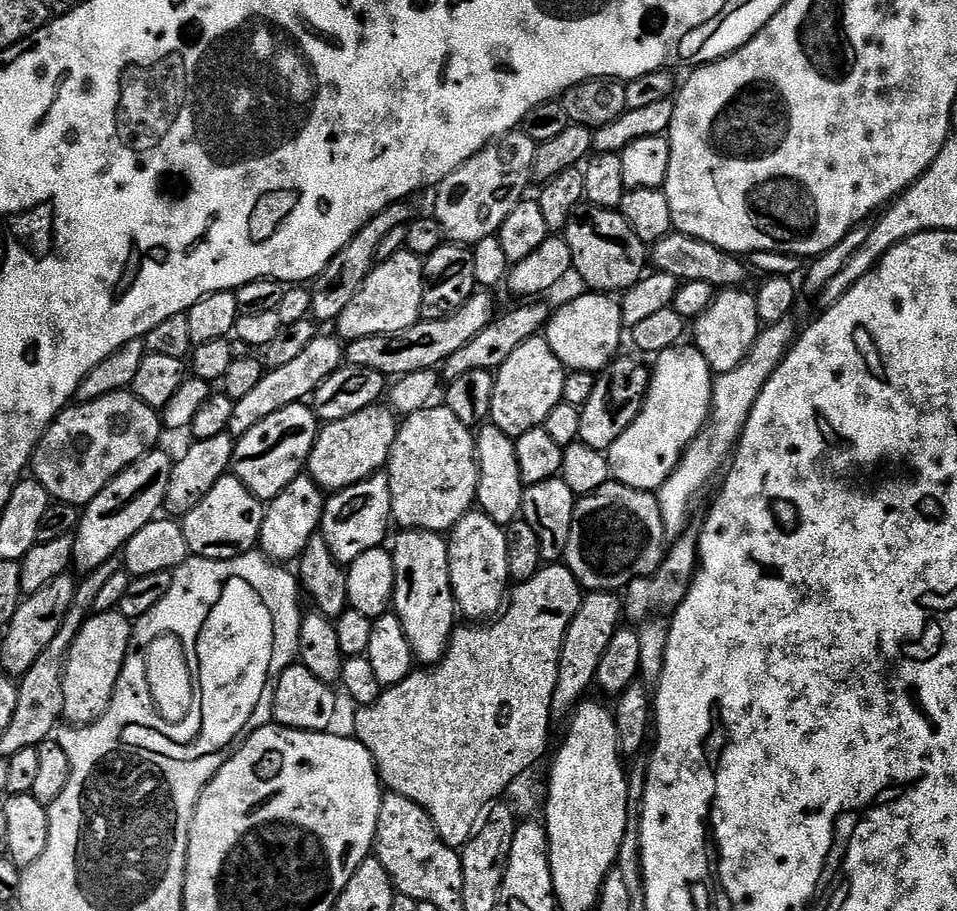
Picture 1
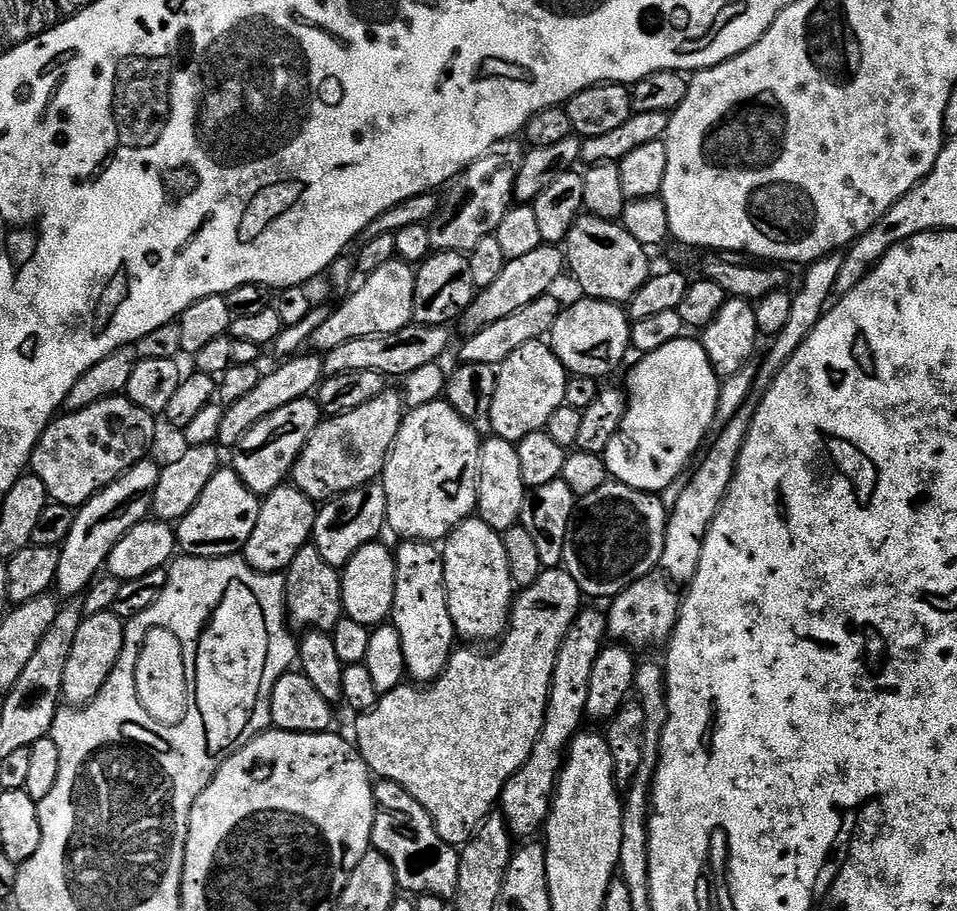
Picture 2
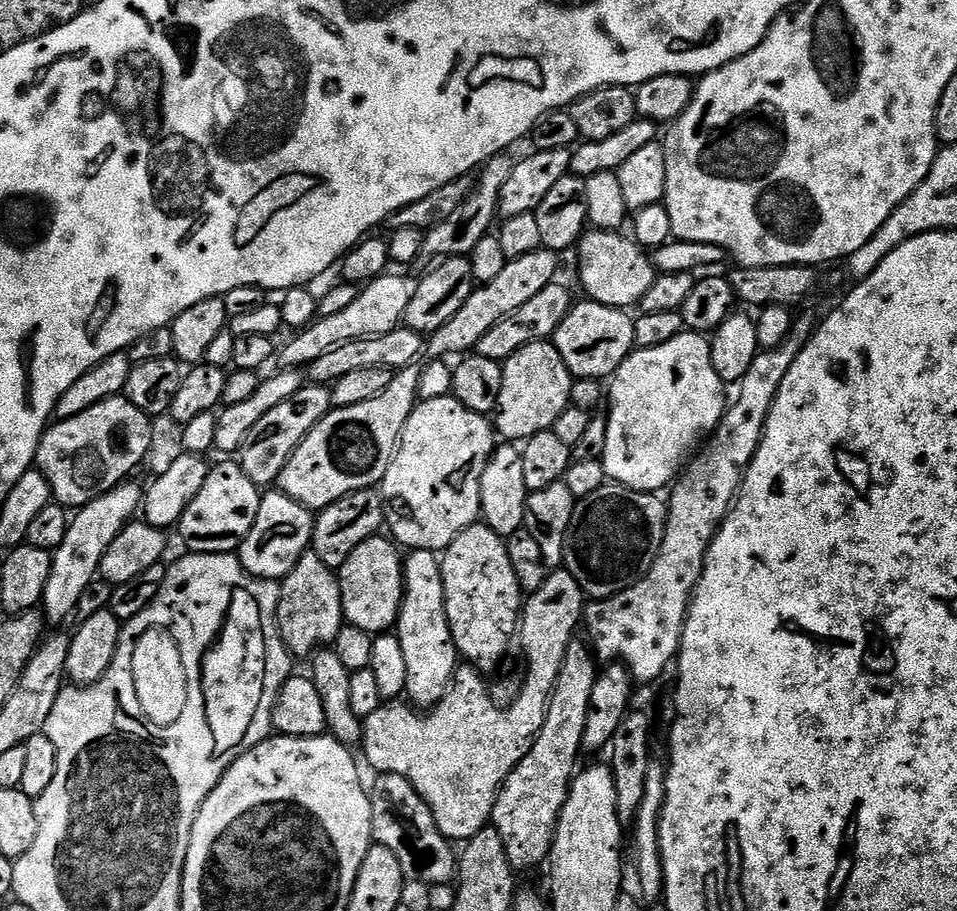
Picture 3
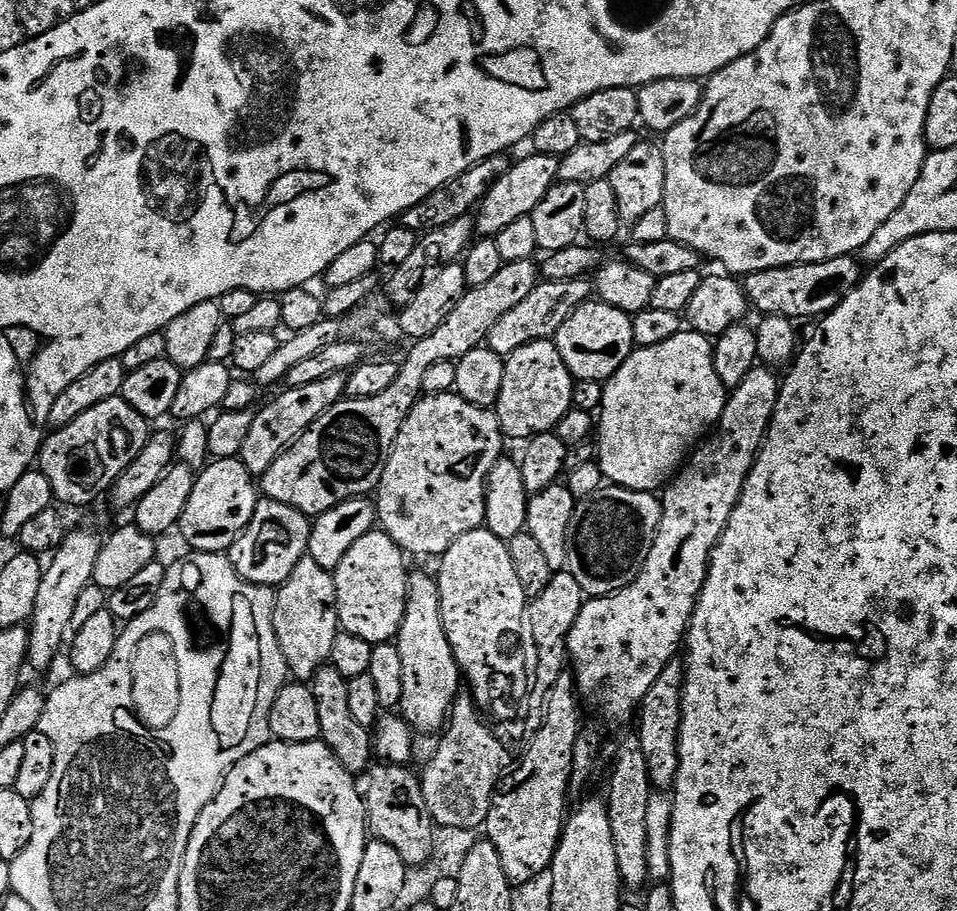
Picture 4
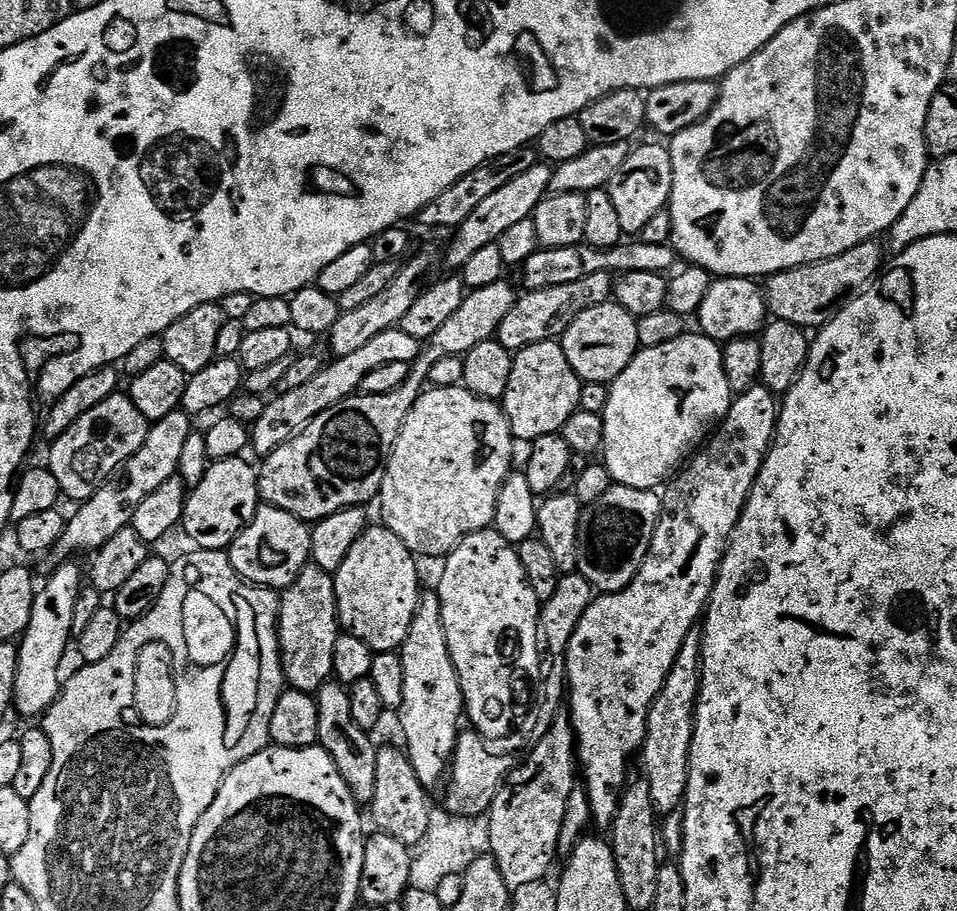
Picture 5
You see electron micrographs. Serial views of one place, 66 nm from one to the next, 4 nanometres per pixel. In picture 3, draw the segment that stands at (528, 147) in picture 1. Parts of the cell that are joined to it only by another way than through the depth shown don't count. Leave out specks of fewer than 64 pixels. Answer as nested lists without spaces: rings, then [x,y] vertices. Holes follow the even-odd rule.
[[[501,154],[491,156],[488,163],[479,169],[480,181],[479,178],[475,181],[472,192],[458,206],[458,210],[455,210],[454,214],[440,225],[435,225],[424,232],[419,258],[421,265],[428,266],[433,262],[448,260],[452,256],[471,257],[474,246],[478,246],[478,242],[482,242],[482,238],[489,235],[497,223],[502,186],[506,186],[506,178],[510,178],[513,163],[513,157]],[[492,223],[494,223],[493,228]]]

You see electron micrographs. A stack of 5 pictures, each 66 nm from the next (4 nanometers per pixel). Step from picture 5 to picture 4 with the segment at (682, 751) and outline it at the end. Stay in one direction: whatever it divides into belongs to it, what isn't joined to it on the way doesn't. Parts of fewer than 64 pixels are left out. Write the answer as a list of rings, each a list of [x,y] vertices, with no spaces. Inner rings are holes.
[[[680,658],[671,660],[666,670],[658,674],[658,682],[650,686],[650,694],[646,694],[638,709],[638,735],[642,742],[642,754],[646,754],[646,766],[650,766],[652,787],[656,790],[671,789],[676,782],[680,765],[680,728],[683,726],[685,677],[685,661]]]

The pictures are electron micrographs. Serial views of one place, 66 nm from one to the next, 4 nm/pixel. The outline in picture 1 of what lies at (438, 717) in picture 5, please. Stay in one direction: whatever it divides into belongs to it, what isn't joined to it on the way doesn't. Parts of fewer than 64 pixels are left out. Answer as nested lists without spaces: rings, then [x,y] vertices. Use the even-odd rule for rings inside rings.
[[[400,530],[397,533],[396,541],[390,544],[394,562],[391,607],[402,622],[413,657],[419,663],[421,660],[421,665],[431,666],[444,657],[448,641],[458,624],[458,609],[452,597],[448,569],[448,542],[439,532]]]

